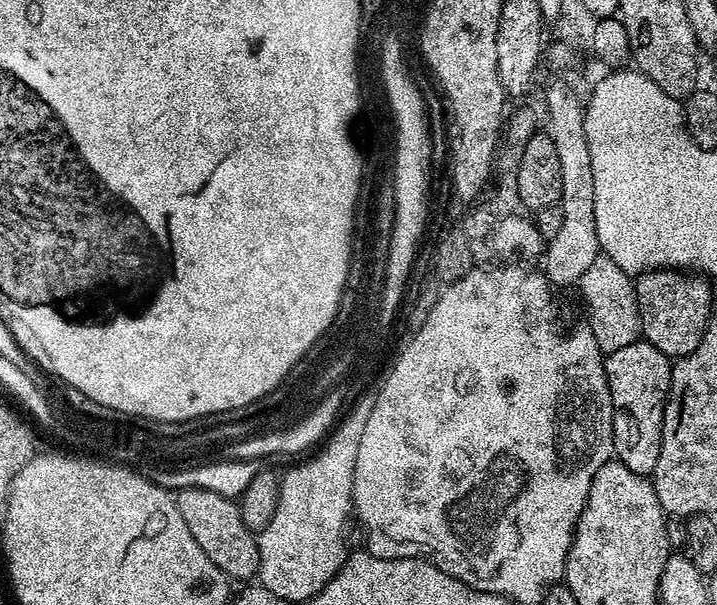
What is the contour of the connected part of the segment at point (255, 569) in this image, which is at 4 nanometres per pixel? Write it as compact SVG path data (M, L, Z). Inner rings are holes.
M181 488L175 493L175 497L182 518L186 518L186 526L190 530L190 534L194 534L198 546L202 546L202 550L206 550L206 558L210 558L210 562L214 562L214 566L221 568L233 581L251 581L248 579L251 576L253 579L260 570L260 546L257 537L246 526L246 522L242 522L239 503L227 496L219 496L213 492L204 492L201 488Z

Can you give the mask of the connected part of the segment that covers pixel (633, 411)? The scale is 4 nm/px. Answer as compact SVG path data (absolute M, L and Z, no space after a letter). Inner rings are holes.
M639 338L605 355L606 382L612 399L612 446L615 459L634 474L651 477L658 466L658 450L664 437L664 407L672 381L673 361L662 350Z

